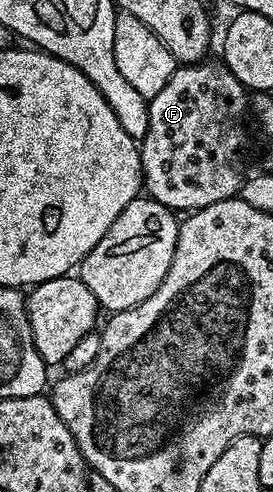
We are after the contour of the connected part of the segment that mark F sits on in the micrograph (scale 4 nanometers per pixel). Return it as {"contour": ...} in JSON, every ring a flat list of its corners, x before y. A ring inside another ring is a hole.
{"contour":[[205,60,203,62,195,62,189,66,180,64,170,76,170,80,166,80,166,85,162,87,162,92,158,92,158,96,148,99,148,123,146,124,146,136,139,139,140,163,144,169,144,185,147,197,153,198,158,204,162,204,167,210,173,212,191,212,201,210,210,204,218,204,218,200,226,200,227,198,235,198,241,193,242,187,246,181,246,173,244,174,244,145,248,142,248,114,250,115,250,94,243,84,238,80,238,76,234,76,234,72,228,70,228,66,223,60]]}

